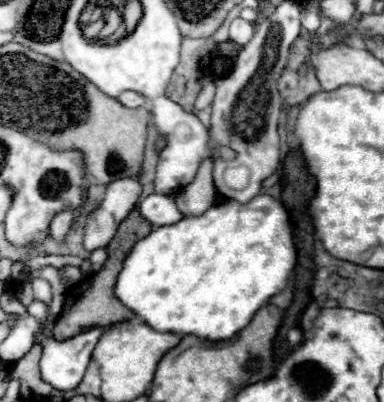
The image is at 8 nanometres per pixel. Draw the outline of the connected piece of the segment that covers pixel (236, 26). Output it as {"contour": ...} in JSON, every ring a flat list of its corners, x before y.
{"contour":[[234,19,230,25,230,41,244,47,254,37,254,25,244,19]]}

